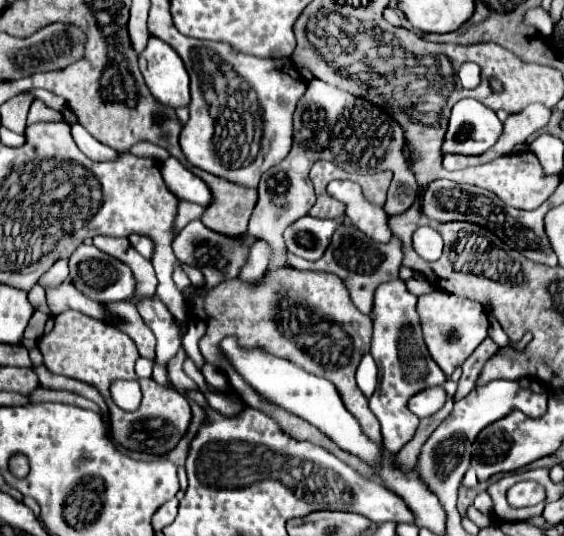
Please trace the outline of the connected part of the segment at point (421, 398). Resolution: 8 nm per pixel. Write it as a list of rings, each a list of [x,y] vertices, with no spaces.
[[[428,388],[424,392],[418,392],[416,396],[412,396],[412,400],[408,402],[408,408],[418,416],[432,416],[434,412],[438,412],[446,402],[446,390],[440,388]]]

